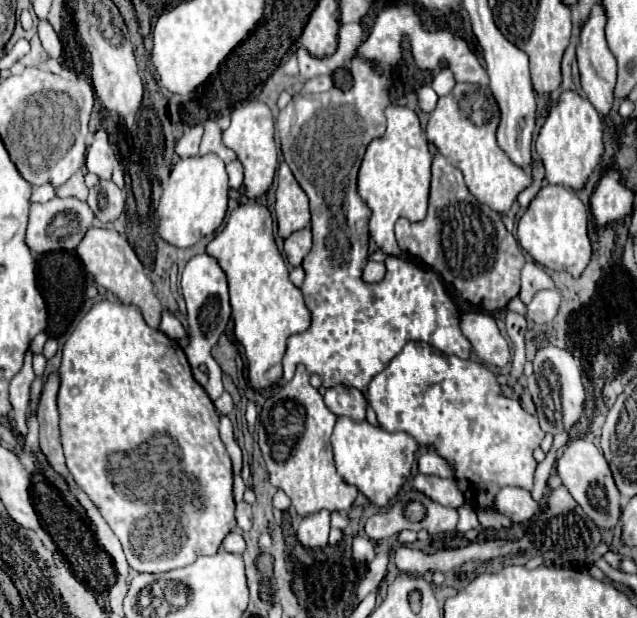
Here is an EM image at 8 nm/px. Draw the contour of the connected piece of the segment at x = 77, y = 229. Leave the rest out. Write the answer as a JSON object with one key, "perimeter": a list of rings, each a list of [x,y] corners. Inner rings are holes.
{"perimeter":[[[52,198],[44,204],[32,204],[30,206],[30,218],[28,218],[28,230],[26,230],[26,244],[34,254],[44,254],[50,250],[74,250],[88,228],[94,222],[94,214],[90,206],[78,198]]]}

